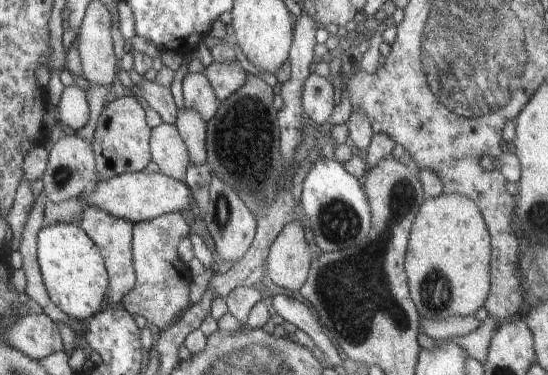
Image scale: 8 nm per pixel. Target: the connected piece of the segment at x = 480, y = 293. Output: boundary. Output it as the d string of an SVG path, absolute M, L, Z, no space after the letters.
M442 193L426 198L411 227L405 255L408 289L419 315L430 321L456 316L472 316L487 300L490 291L491 241L478 206L462 194Z

